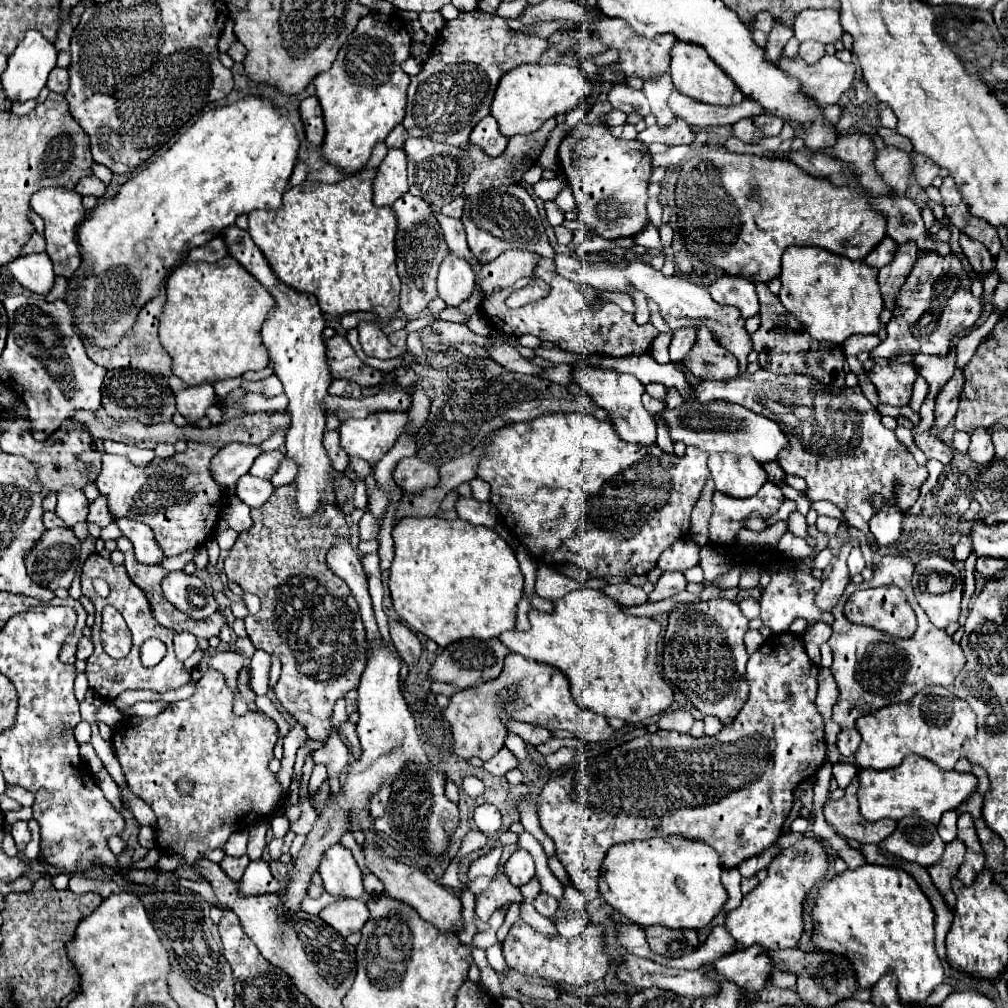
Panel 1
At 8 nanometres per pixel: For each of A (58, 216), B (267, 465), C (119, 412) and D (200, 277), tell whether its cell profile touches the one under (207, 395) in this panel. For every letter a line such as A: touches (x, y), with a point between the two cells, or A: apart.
A: apart
B: apart
C: touches (175, 402)
D: touches (201, 383)

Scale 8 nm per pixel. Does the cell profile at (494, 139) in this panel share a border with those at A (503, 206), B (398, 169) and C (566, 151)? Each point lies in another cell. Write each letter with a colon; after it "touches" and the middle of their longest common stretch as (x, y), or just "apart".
A: apart
B: apart
C: apart

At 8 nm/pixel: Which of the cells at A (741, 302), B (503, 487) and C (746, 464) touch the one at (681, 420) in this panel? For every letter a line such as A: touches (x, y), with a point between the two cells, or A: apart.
A: apart
B: touches (701, 449)
C: touches (738, 454)

